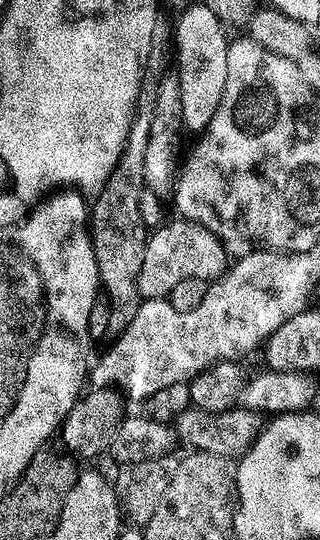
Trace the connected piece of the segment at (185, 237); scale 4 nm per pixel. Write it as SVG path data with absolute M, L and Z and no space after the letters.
M174 218L171 224L158 228L146 237L144 263L138 275L138 294L142 300L160 300L169 297L172 286L184 278L200 278L213 282L227 271L226 248L212 230L194 220Z

